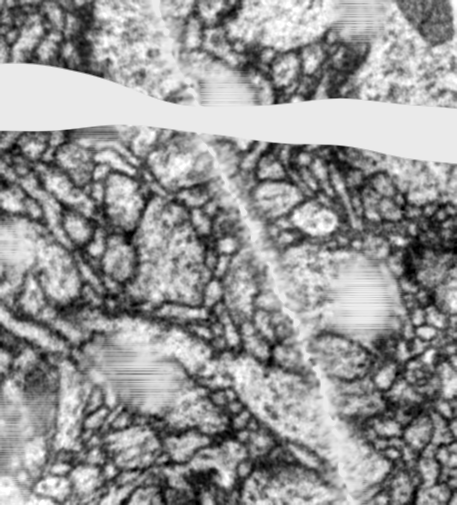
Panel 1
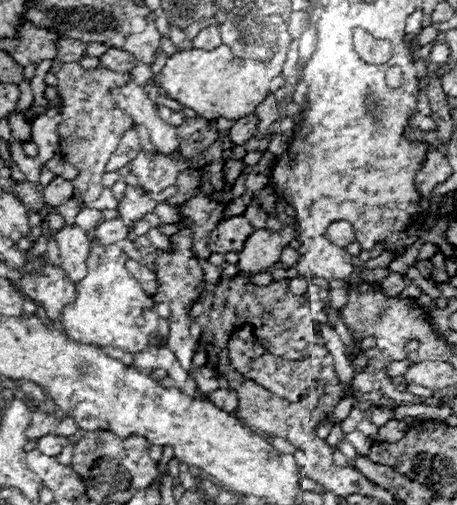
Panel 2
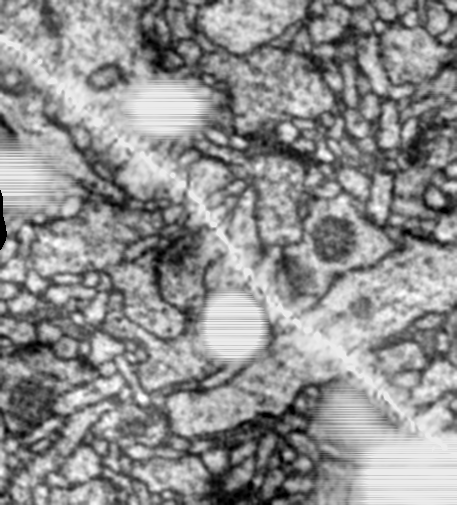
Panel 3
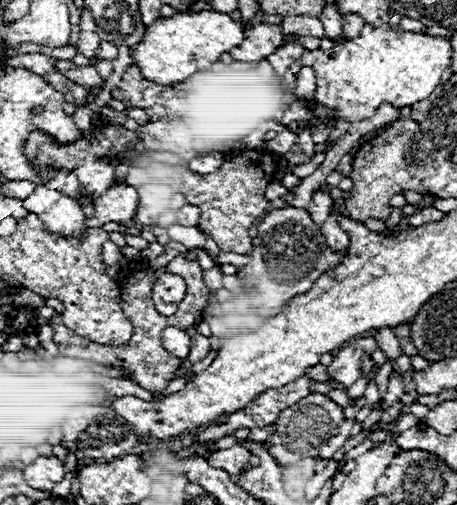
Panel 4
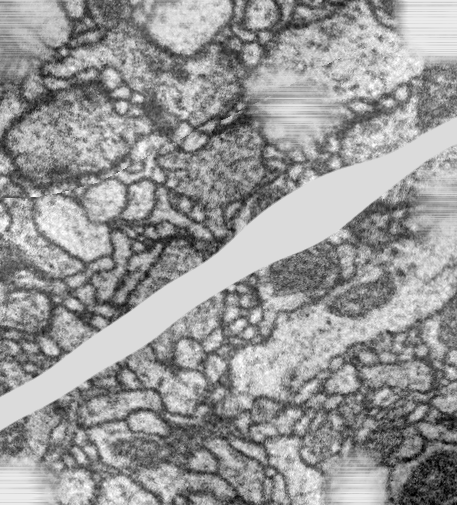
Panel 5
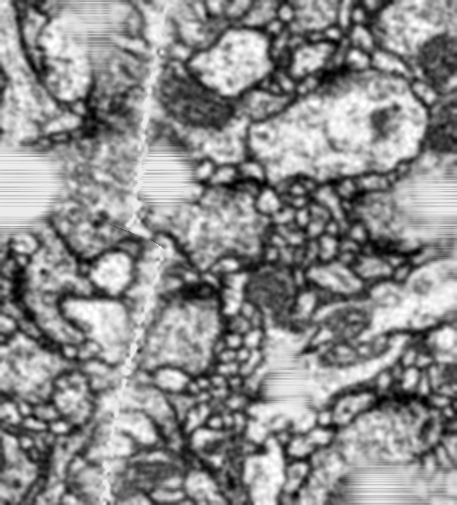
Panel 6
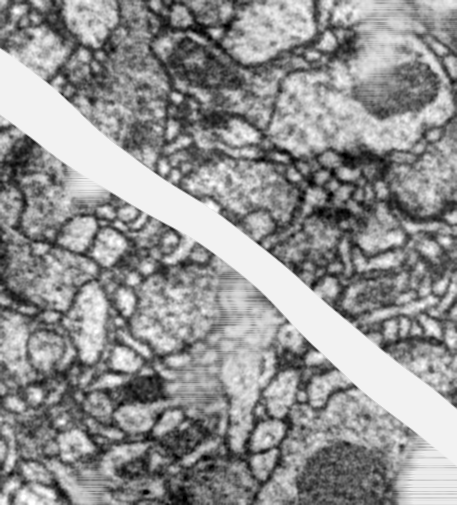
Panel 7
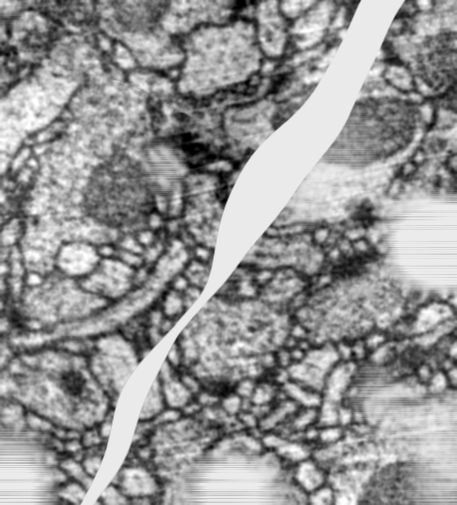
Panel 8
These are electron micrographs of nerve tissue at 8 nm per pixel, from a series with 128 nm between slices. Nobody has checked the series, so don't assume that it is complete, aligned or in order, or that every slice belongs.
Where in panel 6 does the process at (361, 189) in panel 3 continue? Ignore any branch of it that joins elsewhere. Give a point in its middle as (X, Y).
(336, 279)

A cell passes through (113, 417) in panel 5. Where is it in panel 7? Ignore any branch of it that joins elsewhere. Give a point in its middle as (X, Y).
(138, 418)

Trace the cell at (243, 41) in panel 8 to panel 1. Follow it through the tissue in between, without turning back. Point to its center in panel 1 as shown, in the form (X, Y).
(286, 18)

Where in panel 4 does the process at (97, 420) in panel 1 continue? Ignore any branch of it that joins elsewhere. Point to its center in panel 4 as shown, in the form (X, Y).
(266, 411)

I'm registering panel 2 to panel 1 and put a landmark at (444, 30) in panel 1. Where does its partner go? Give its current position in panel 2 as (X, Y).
(397, 132)

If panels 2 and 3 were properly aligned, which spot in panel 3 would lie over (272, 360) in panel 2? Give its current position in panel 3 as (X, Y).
(189, 305)

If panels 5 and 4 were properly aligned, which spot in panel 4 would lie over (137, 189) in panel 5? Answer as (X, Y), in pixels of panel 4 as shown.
(143, 197)

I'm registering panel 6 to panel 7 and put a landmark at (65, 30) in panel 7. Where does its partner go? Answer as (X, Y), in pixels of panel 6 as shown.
(38, 83)

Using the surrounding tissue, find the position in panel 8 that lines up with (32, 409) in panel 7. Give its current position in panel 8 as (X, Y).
(78, 445)

